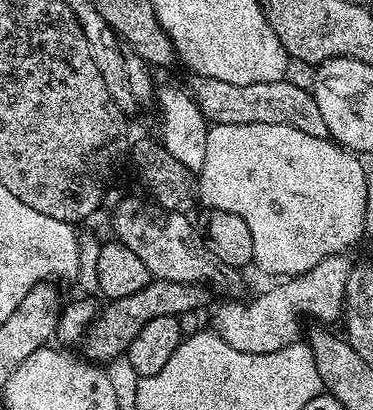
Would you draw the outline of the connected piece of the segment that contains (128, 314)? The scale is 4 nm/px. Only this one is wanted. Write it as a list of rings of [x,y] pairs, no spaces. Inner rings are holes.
[[[152,278],[145,289],[137,289],[137,293],[129,293],[129,297],[121,297],[104,302],[98,308],[95,320],[86,328],[83,339],[82,354],[88,360],[103,365],[108,361],[120,358],[126,352],[128,345],[153,321],[153,317],[184,317],[190,311],[199,311],[210,301],[212,292],[201,283],[181,283]]]

